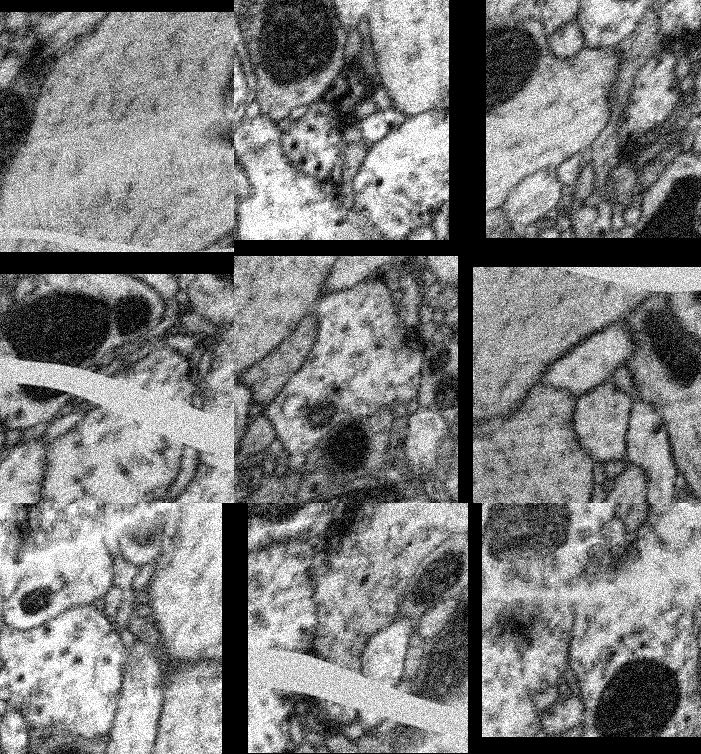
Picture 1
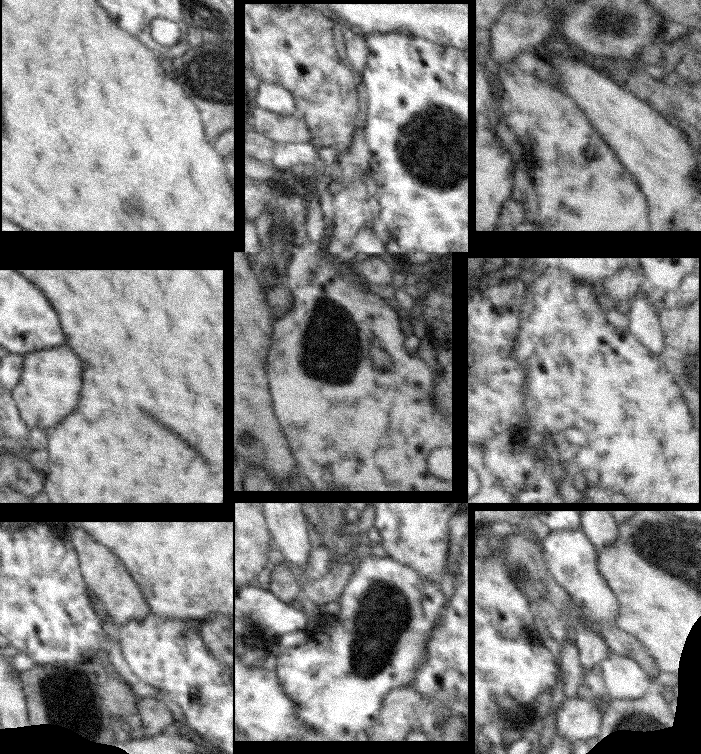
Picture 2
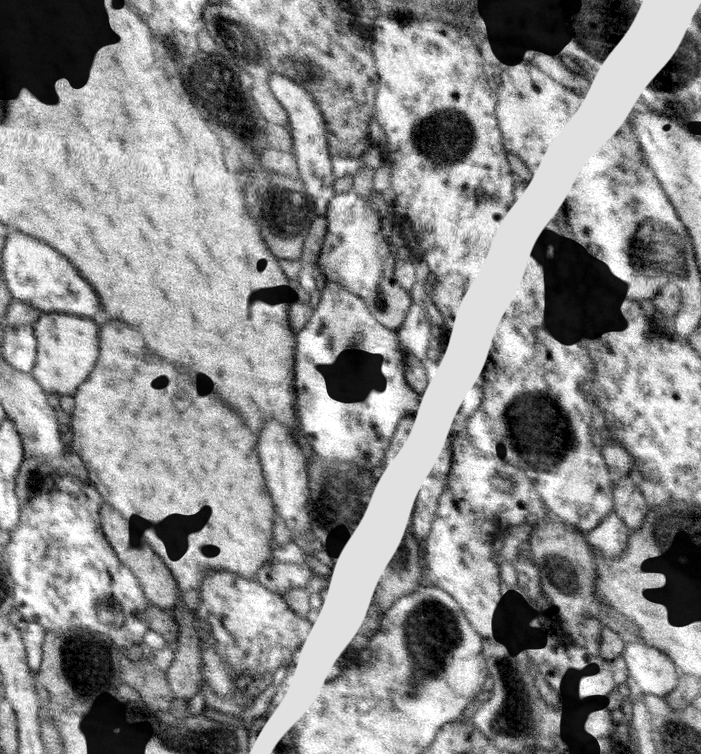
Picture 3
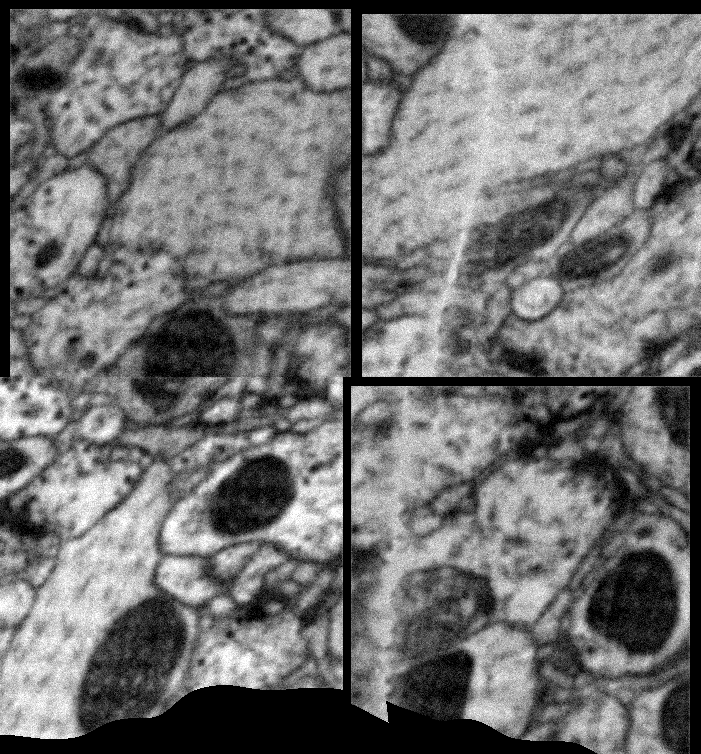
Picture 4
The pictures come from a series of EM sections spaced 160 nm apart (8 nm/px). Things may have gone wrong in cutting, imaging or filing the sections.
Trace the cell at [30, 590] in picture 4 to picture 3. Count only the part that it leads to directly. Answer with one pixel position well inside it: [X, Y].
[654, 673]

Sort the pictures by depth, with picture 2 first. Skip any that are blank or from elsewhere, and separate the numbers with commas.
2, 3, 1, 4

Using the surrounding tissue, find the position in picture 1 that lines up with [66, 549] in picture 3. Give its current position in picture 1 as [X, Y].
[362, 351]

